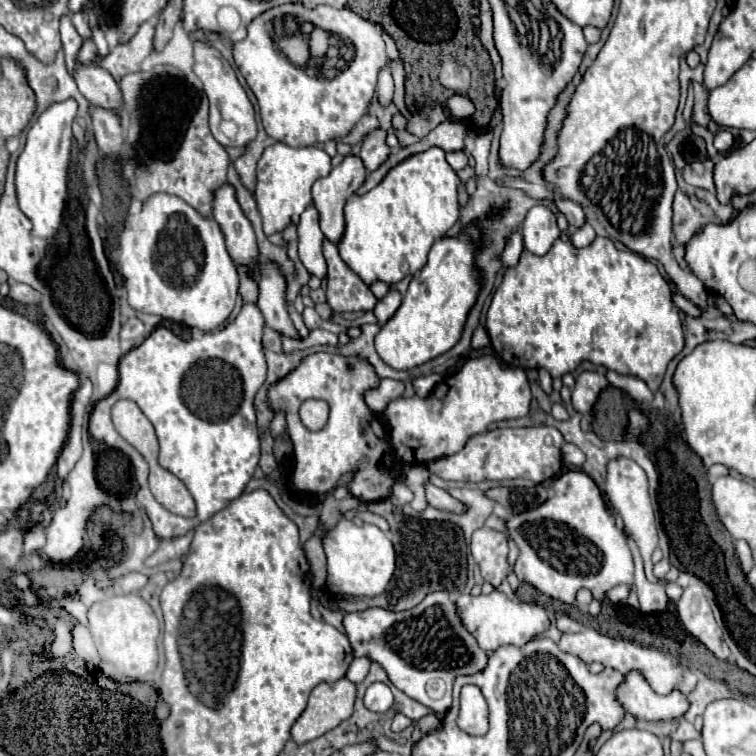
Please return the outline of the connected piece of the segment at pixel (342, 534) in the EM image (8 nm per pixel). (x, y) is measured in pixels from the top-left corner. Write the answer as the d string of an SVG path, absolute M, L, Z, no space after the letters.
M341 518L341 522L333 530L329 530L325 534L323 546L325 546L325 554L327 554L325 590L329 594L333 594L337 598L343 598L343 596L363 598L363 596L379 596L379 594L383 594L383 590L389 584L389 580L393 576L393 570L395 570L395 550L393 550L393 544L391 544L391 540L389 540L389 536L385 532L381 532L377 526L371 526L371 524L357 526L355 522L349 522L347 518Z

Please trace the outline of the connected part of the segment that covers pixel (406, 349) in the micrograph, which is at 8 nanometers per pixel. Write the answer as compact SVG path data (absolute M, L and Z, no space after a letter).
M471 224L455 238L441 238L441 242L431 246L429 260L411 280L403 304L387 324L383 324L379 336L375 336L377 354L385 364L395 370L409 370L445 354L457 344L467 312L475 304L479 292L479 274L473 266L473 242L477 238L477 228Z

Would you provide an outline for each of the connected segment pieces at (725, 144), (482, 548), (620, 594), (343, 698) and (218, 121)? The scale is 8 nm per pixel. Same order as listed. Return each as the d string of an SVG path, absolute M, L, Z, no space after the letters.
M719 130L715 134L715 148L719 152L727 152L733 146L733 134L729 130Z
M479 528L471 538L471 554L481 568L481 576L495 588L507 576L511 566L507 564L507 534L491 528Z
M618 585L612 588L607 596L613 603L625 604L626 599L631 593L631 587L627 585Z
M347 678L335 684L319 684L313 688L307 708L291 726L291 740L295 744L307 744L339 726L353 714L355 684Z
M195 42L195 64L193 64L193 72L201 80L203 90L205 90L210 103L209 127L211 132L213 132L213 136L223 146L247 146L255 138L255 134L257 134L255 110L253 110L253 104L251 104L247 92L239 84L239 80L235 76L235 70L219 54L219 50L215 50L209 44Z

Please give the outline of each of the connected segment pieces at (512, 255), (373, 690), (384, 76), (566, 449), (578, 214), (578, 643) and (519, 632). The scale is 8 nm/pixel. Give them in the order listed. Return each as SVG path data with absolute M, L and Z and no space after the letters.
M515 230L515 232L511 232L511 236L507 238L505 248L503 248L503 252L499 254L499 260L501 260L501 262L511 262L511 266L515 266L517 260L519 260L521 250L523 250L523 238L521 238L521 232Z
M373 682L365 692L365 706L373 712L387 712L393 706L393 692L383 682Z
M389 66L381 68L379 72L379 84L377 84L377 90L379 90L379 102L383 106L387 106L393 98L393 78L391 78L391 70Z
M565 444L565 446L563 446L563 460L565 460L565 464L569 464L569 466L581 468L581 464L585 462L585 454L583 454L575 444Z
M557 200L557 208L567 216L569 226L579 228L581 224L585 224L585 212L579 204L571 202L571 200Z
M593 628L583 630L583 632L577 632L577 634L563 634L561 640L559 640L559 648L563 652L569 652L569 654L579 656L585 664L601 662L603 666L611 666L611 668L619 670L621 674L627 674L627 672L637 670L643 678L647 678L647 682L651 684L651 688L657 694L661 694L661 696L667 696L673 690L679 690L683 694L691 694L697 688L697 682L699 682L699 676L693 670L685 668L683 664L673 662L667 654L659 652L657 648L645 648L645 646L635 644L635 642L629 642L629 640L615 640L615 638L609 638L609 636L599 634Z
M493 590L491 594L481 594L477 598L471 594L463 594L455 600L455 606L459 608L459 618L463 620L463 626L475 636L483 652L493 652L503 644L523 646L529 640L541 636L549 628L549 618L545 608L527 602L513 602L499 590Z

